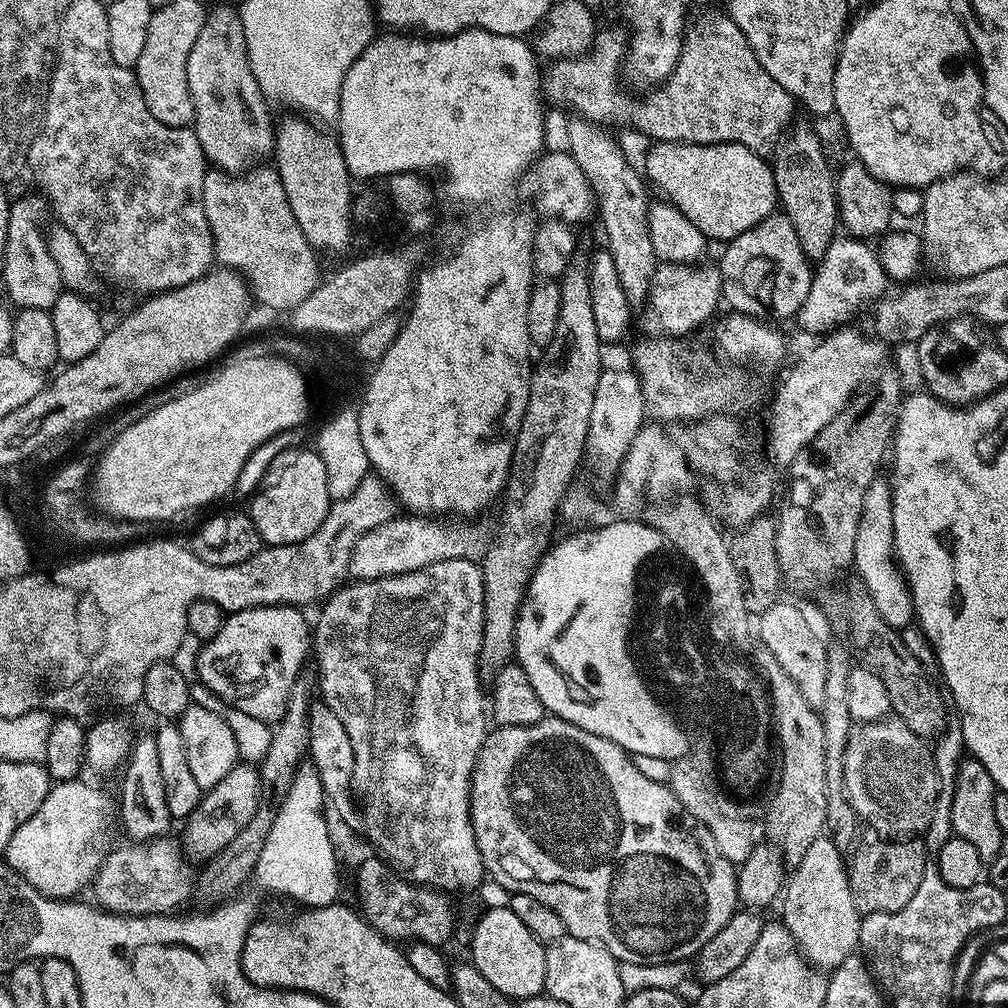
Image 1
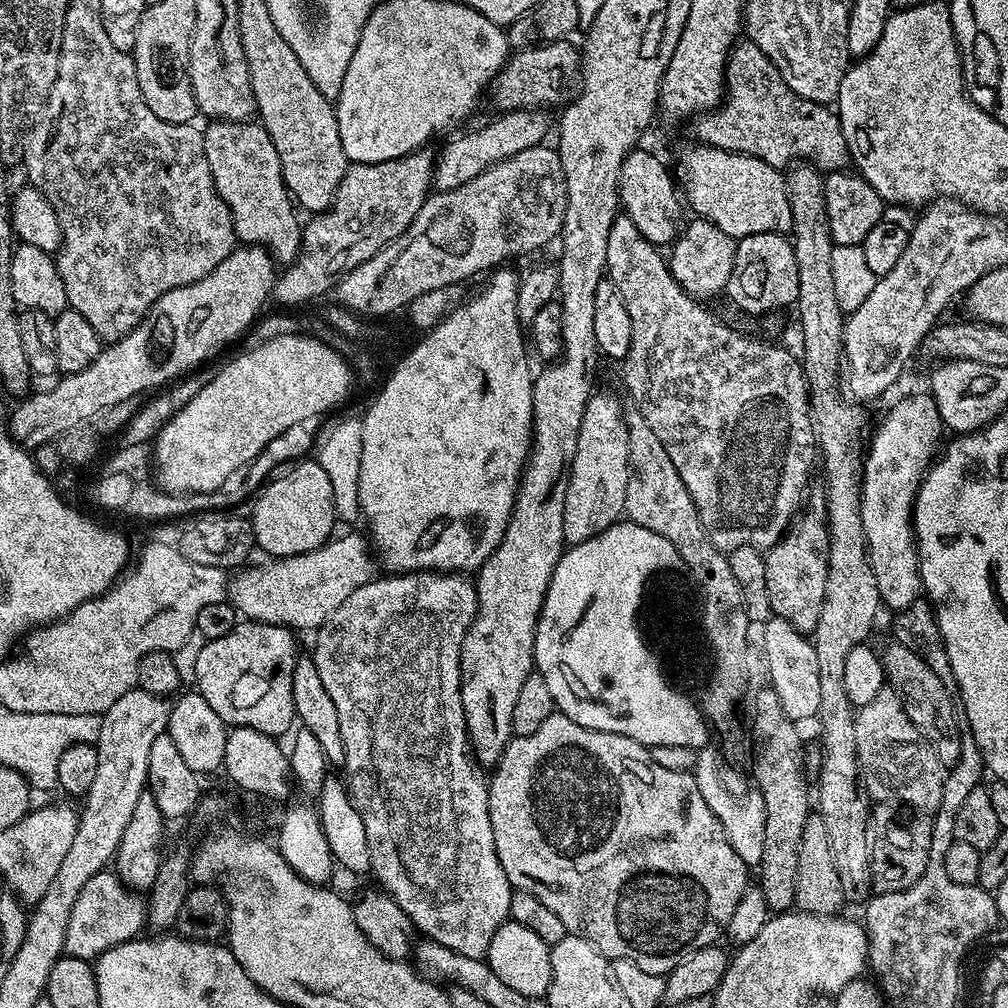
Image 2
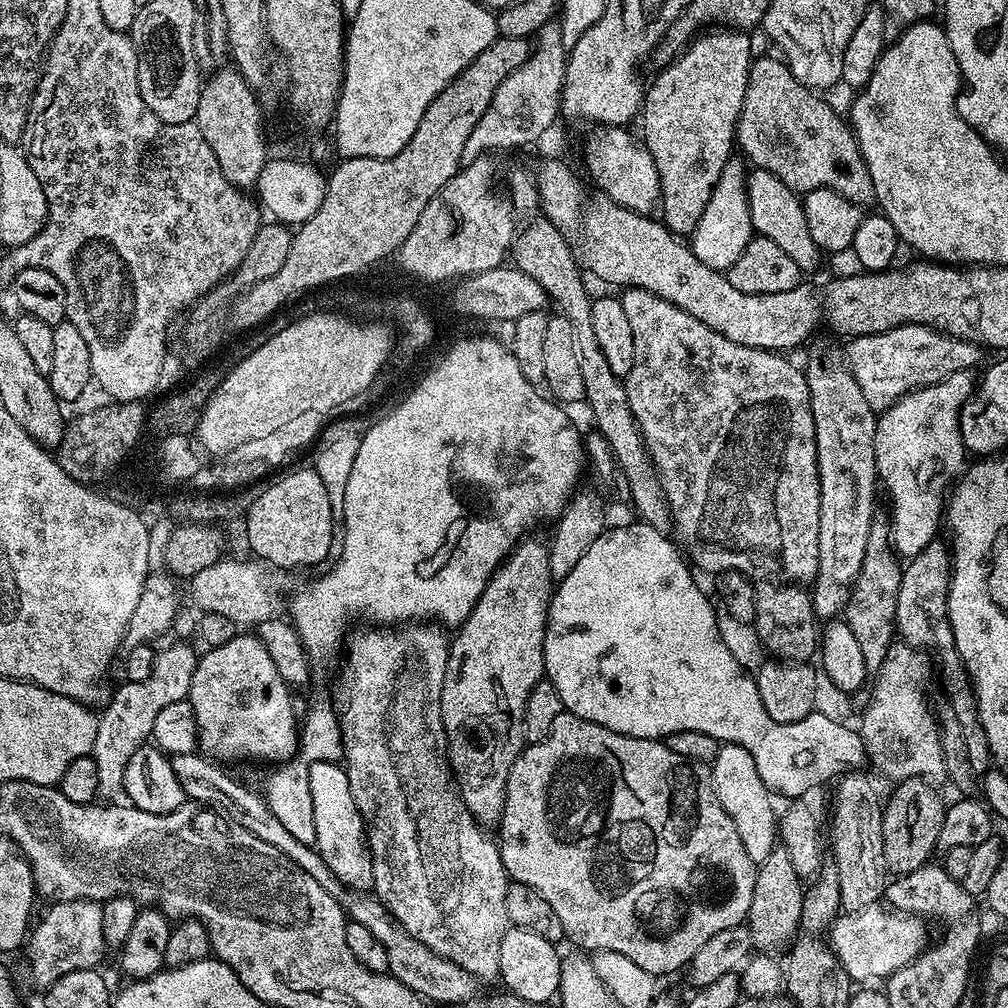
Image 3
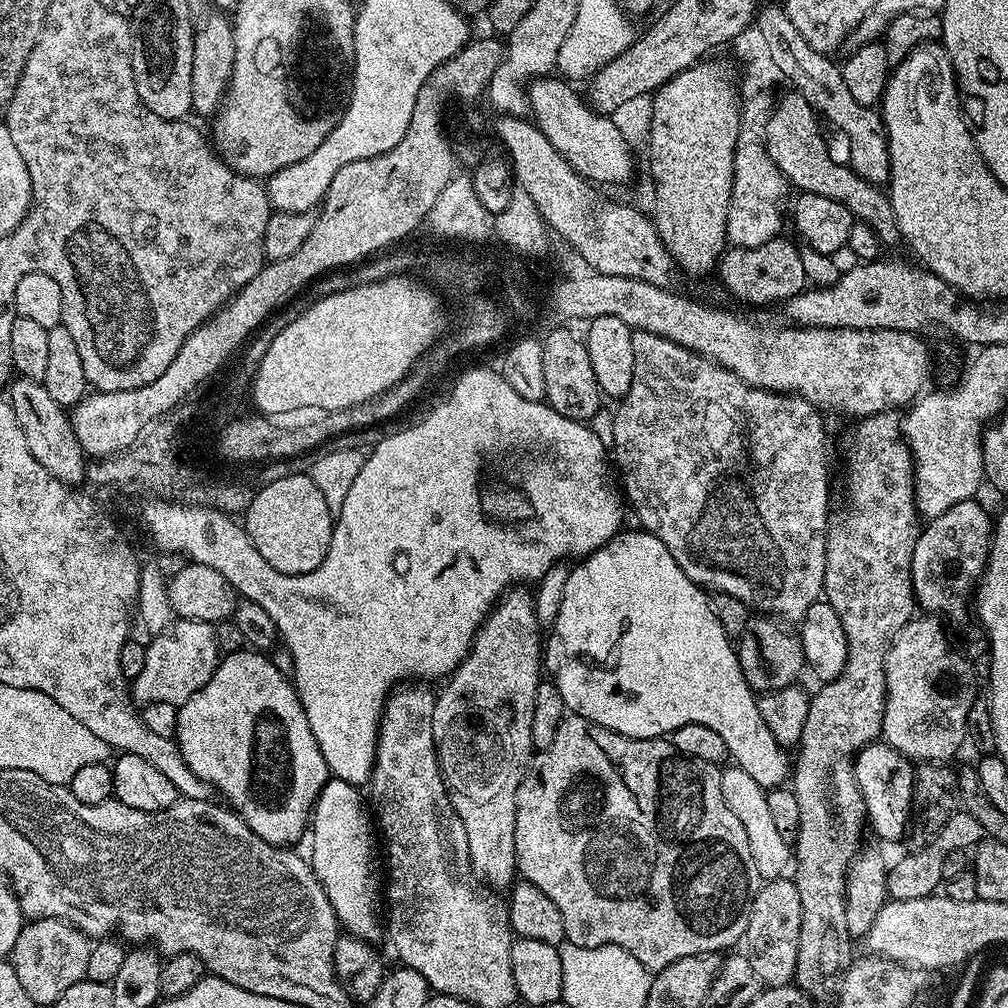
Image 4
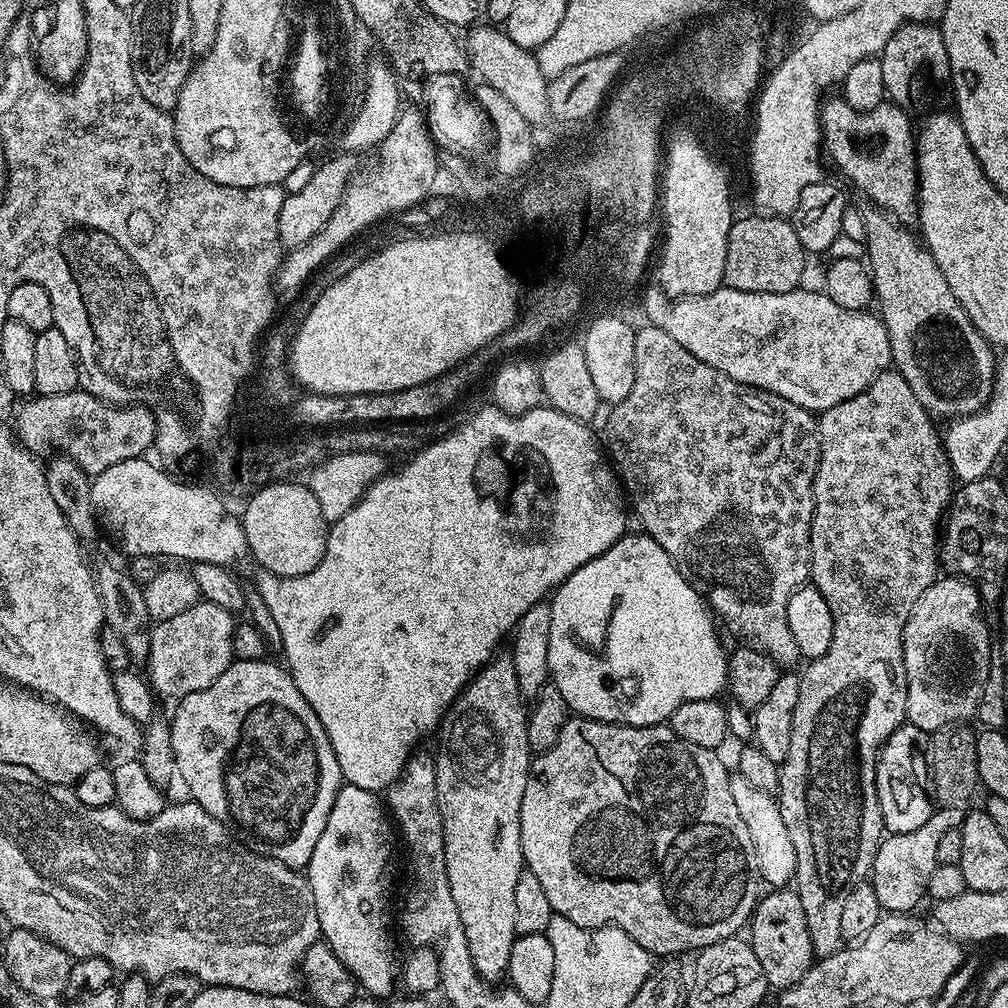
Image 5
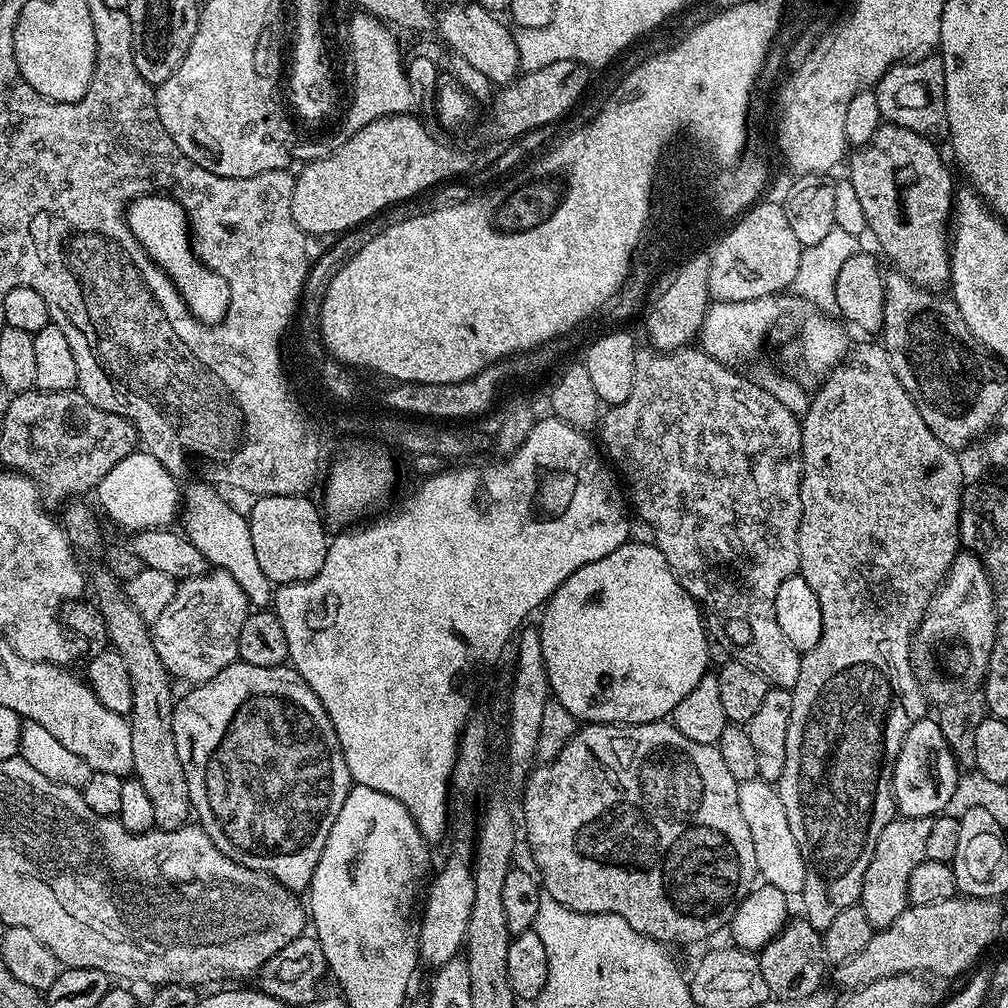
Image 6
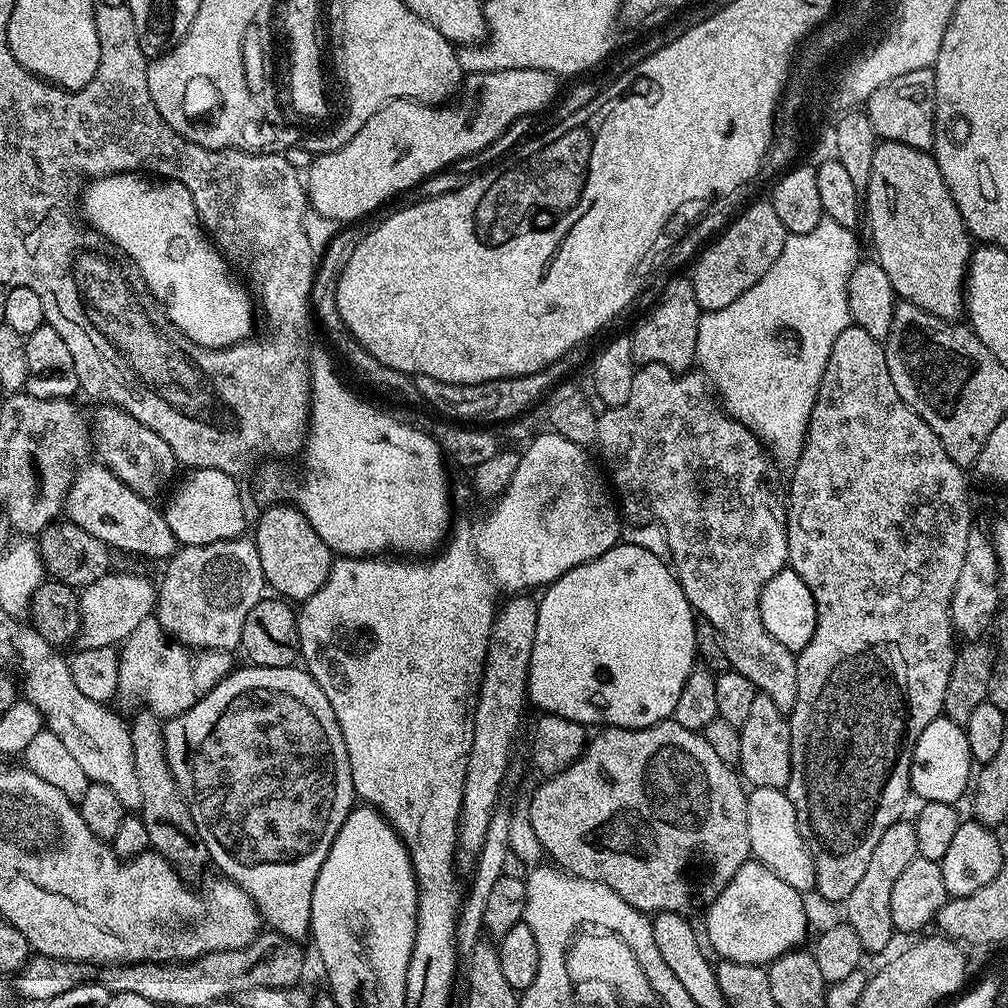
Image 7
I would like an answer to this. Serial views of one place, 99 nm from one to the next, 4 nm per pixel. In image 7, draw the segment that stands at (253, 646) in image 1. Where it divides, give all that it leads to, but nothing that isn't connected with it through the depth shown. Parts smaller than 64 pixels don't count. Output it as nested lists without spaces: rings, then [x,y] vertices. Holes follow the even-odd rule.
[[[255,666],[237,667],[222,678],[222,682],[214,685],[208,693],[190,710],[171,717],[164,724],[164,749],[170,770],[190,806],[190,814],[194,814],[194,826],[198,826],[198,834],[206,842],[208,859],[221,868],[223,875],[233,880],[238,887],[246,890],[260,911],[267,927],[280,932],[297,942],[309,935],[312,926],[312,899],[314,898],[314,882],[322,870],[322,862],[326,862],[326,854],[330,854],[330,846],[334,846],[334,838],[338,830],[342,830],[342,822],[354,807],[352,775],[350,774],[350,758],[346,750],[346,742],[342,738],[342,730],[334,718],[334,706],[330,706],[330,698],[322,694],[322,686],[314,682],[312,675],[303,667],[290,668],[258,668]]]

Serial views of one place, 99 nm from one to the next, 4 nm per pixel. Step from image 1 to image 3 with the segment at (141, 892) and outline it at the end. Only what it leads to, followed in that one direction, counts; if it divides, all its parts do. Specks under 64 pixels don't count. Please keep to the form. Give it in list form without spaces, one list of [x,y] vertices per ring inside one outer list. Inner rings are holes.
[[[62,900],[51,905],[52,908],[40,921],[35,921],[30,935],[26,940],[26,949],[28,948],[28,968],[32,971],[32,980],[40,987],[40,990],[46,990],[62,974],[74,974],[74,970],[86,970],[87,968],[96,968],[99,960],[106,953],[104,942],[104,926],[102,916],[103,907],[95,900]]]

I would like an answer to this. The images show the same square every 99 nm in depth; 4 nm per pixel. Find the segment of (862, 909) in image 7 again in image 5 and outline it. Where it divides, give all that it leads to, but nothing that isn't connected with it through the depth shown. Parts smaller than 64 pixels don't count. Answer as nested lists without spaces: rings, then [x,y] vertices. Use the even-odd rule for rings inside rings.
[[[937,807],[932,817],[923,826],[918,826],[918,830],[910,830],[906,834],[894,832],[881,839],[872,863],[870,883],[874,886],[874,894],[878,894],[878,902],[885,913],[911,913],[919,906],[920,899],[928,896],[930,874],[934,874],[937,866],[938,841],[942,834],[946,834],[946,830],[959,828],[965,815],[963,807]]]

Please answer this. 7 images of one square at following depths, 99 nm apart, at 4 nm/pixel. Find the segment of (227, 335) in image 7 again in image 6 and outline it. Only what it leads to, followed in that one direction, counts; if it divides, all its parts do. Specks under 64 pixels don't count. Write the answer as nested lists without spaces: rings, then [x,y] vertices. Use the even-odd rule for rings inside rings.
[[[167,194],[139,196],[127,205],[126,215],[134,238],[138,238],[153,262],[176,283],[189,312],[203,324],[219,324],[228,312],[228,283],[218,273],[204,267],[196,256],[196,250],[192,247],[188,216],[179,202]]]

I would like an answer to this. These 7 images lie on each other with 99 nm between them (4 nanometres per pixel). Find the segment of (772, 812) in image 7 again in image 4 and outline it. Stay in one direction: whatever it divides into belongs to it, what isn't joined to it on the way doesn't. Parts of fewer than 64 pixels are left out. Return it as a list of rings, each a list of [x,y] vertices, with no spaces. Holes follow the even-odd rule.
[[[739,766],[724,768],[720,774],[722,782],[722,798],[726,798],[726,806],[734,810],[738,822],[746,830],[746,839],[750,841],[750,855],[754,858],[754,866],[758,869],[761,881],[774,880],[785,875],[784,867],[790,864],[790,841],[782,838],[774,817],[770,814],[770,802],[766,788],[758,783],[746,770]]]

